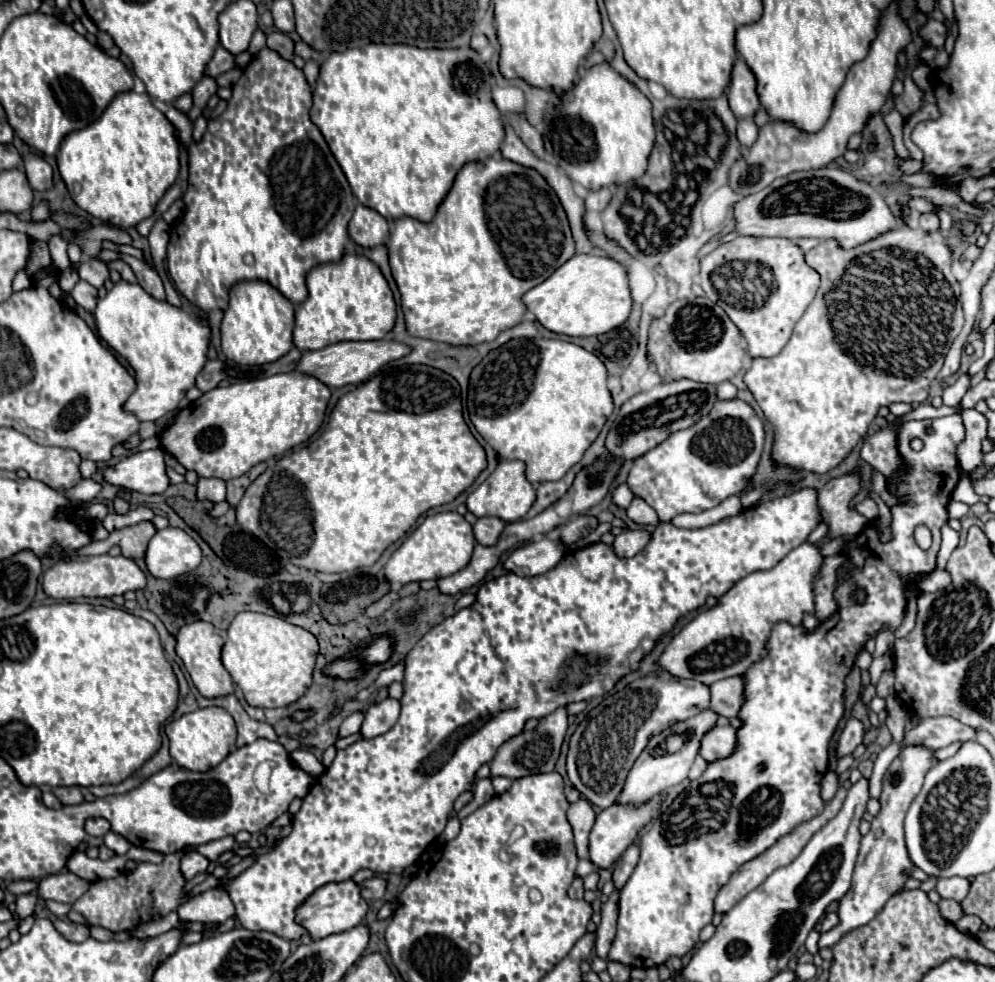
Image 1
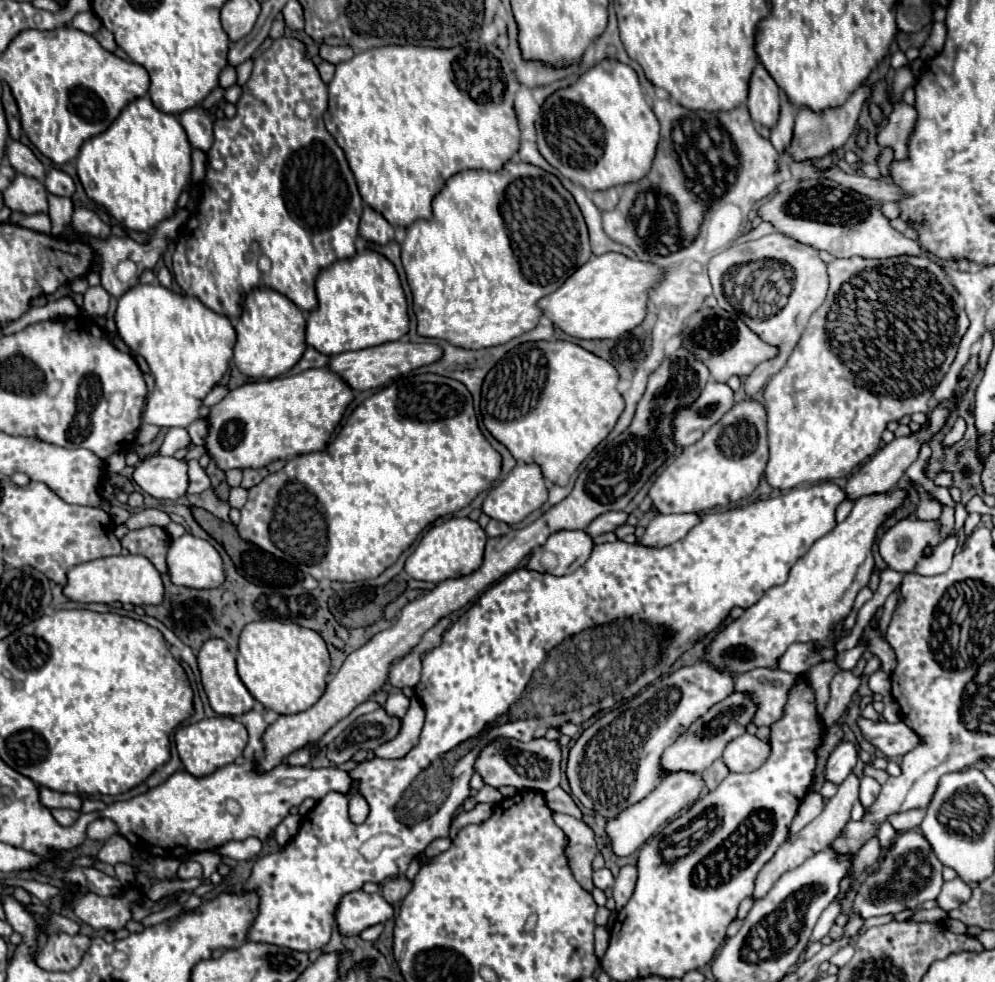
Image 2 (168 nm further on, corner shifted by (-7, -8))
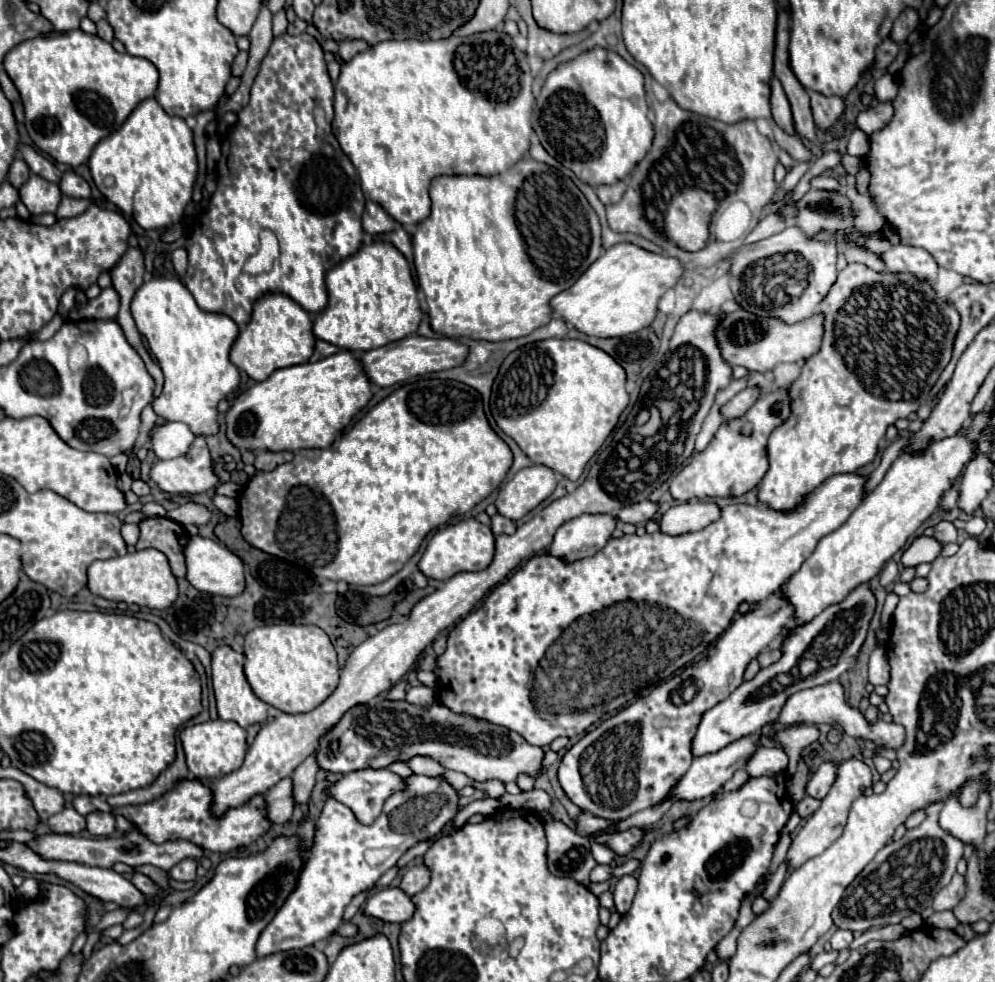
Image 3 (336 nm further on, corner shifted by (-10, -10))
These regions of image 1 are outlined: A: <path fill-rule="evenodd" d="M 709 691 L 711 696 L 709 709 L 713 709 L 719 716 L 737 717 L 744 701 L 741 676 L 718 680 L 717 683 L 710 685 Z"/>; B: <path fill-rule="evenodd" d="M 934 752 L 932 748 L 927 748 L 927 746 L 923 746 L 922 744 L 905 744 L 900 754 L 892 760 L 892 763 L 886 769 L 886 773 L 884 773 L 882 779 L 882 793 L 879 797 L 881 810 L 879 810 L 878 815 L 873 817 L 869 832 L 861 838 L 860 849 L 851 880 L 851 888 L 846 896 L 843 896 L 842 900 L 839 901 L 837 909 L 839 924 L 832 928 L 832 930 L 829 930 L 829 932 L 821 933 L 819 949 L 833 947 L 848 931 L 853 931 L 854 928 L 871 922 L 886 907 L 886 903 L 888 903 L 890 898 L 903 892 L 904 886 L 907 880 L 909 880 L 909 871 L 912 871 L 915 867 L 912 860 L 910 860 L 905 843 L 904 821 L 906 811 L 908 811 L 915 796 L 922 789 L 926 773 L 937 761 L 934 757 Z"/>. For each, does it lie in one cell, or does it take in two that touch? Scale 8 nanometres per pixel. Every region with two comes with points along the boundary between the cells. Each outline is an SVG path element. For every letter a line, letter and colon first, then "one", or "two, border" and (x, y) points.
A: one
B: one

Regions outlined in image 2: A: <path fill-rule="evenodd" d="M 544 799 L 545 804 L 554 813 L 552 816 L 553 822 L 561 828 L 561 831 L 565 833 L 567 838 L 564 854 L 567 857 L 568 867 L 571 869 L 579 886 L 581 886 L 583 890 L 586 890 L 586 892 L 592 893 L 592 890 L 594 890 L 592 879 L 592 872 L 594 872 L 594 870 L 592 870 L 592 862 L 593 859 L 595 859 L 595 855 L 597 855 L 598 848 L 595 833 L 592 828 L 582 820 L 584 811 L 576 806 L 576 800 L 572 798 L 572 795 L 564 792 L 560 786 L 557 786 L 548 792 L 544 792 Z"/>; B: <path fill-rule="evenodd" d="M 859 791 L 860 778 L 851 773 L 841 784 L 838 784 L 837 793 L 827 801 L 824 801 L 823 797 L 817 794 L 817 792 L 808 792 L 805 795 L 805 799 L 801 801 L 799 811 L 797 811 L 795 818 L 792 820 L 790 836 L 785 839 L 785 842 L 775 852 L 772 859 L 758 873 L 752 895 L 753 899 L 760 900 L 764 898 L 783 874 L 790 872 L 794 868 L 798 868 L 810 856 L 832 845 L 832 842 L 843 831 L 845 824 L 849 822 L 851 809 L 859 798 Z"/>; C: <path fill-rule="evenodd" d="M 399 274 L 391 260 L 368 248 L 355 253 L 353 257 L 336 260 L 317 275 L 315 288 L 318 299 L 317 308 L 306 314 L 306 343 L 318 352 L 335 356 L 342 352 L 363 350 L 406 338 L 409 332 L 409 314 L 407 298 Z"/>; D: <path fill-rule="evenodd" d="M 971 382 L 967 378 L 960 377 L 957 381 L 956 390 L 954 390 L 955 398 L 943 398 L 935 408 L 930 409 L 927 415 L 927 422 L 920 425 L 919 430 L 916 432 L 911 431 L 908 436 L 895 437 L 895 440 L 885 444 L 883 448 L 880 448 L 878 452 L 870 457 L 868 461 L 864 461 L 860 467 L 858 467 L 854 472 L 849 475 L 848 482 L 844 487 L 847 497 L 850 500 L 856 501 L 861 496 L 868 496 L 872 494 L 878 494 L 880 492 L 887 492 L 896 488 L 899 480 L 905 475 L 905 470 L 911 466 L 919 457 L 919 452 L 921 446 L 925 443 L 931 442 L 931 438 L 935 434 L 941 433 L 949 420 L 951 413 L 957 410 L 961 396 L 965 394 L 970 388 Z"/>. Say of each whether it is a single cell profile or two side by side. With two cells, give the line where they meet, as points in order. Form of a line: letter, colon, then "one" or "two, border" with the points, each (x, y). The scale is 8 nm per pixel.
A: two, border (554, 813), (566, 813), (581, 819)
B: two, border (824, 801), (821, 811), (802, 828), (790, 835)
C: one
D: one

